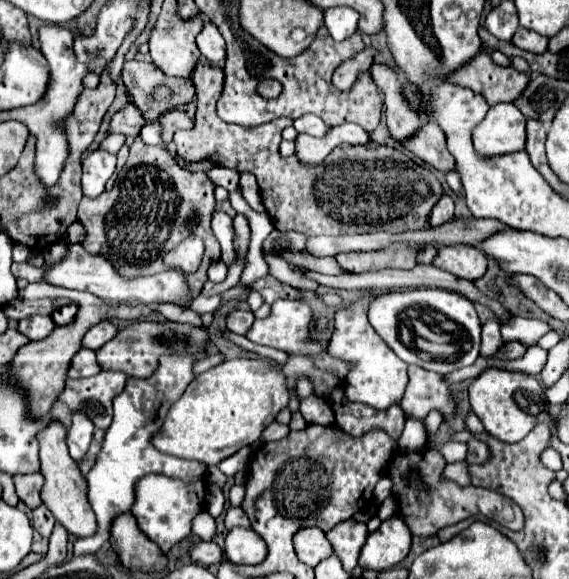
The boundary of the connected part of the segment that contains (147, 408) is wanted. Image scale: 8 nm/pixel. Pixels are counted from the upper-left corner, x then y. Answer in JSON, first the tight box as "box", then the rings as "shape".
{"box":[75,356,205,556],"shape":[[[163,356],[159,360],[159,370],[151,378],[129,378],[125,390],[113,400],[113,422],[109,426],[107,440],[103,442],[103,448],[99,452],[97,464],[93,470],[87,474],[89,482],[89,502],[93,506],[93,512],[97,514],[97,534],[91,538],[77,538],[75,540],[75,556],[87,554],[87,552],[97,552],[103,548],[103,544],[109,542],[109,532],[111,532],[111,522],[119,516],[119,512],[129,512],[133,506],[133,486],[139,478],[147,474],[167,474],[173,478],[181,480],[195,480],[205,474],[205,466],[201,462],[187,462],[183,458],[175,458],[169,454],[163,454],[155,448],[151,448],[151,438],[153,432],[159,430],[161,426],[161,406],[173,404],[179,394],[189,386],[189,382],[195,378],[193,376],[193,362],[197,358],[191,356]]]}

